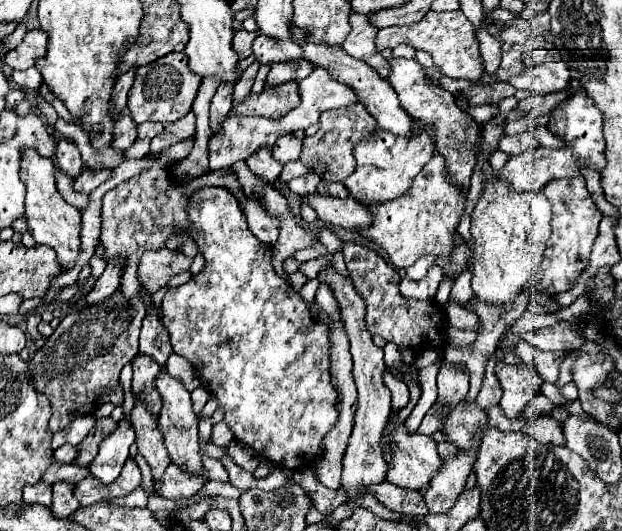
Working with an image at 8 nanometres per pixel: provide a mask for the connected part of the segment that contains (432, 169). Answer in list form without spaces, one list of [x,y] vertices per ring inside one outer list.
[[[433,155],[431,161],[423,167],[413,185],[397,199],[385,203],[367,205],[373,221],[369,227],[361,229],[361,237],[383,247],[391,263],[399,269],[413,265],[419,257],[431,253],[435,257],[447,257],[453,249],[453,235],[457,223],[465,211],[465,197],[447,181],[445,161],[439,155]]]

